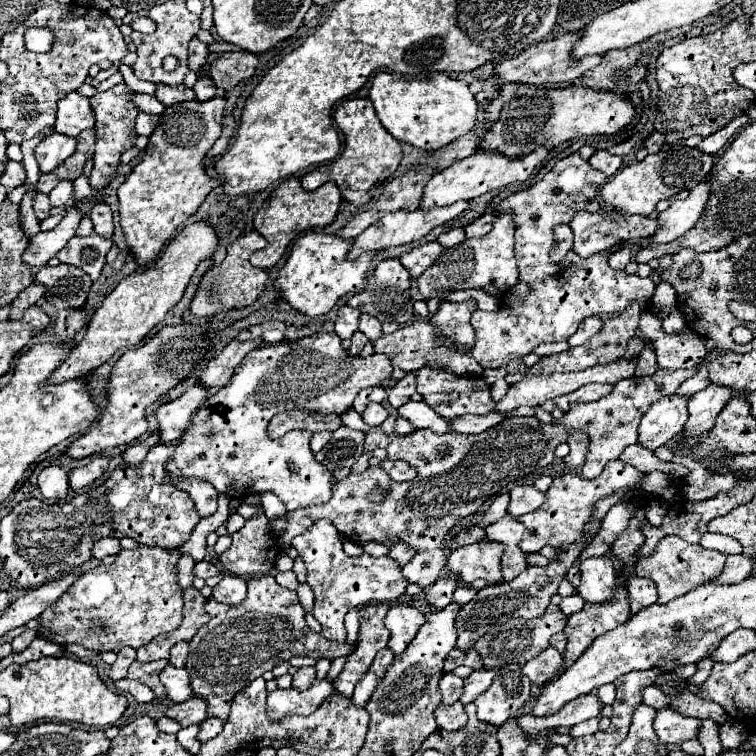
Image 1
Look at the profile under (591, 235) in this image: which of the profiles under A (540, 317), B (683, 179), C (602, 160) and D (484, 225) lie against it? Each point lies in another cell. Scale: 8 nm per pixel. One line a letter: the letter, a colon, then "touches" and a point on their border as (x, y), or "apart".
A: touches (591, 254)
B: touches (628, 215)
C: apart
D: apart

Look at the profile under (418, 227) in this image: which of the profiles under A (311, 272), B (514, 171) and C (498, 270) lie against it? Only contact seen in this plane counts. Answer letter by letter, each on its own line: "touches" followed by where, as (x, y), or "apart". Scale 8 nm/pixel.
A: touches (357, 256)
B: touches (444, 206)
C: apart

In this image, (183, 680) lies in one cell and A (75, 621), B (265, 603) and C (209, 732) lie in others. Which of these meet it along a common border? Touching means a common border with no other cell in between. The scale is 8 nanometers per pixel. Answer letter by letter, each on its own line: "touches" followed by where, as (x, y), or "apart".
A: apart
B: touches (190, 681)
C: apart

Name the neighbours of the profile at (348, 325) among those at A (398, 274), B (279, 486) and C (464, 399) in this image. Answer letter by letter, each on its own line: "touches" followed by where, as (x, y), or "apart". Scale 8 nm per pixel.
A: touches (354, 308)
B: touches (337, 335)
C: apart

